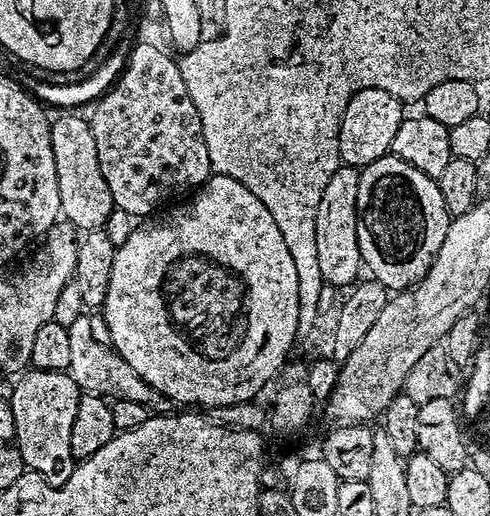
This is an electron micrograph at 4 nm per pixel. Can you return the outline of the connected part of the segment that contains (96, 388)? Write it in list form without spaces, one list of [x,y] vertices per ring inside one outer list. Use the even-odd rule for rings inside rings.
[[[84,314],[79,316],[69,327],[69,366],[67,373],[77,382],[80,393],[104,398],[114,398],[115,400],[128,400],[129,402],[141,402],[159,414],[167,414],[172,411],[173,404],[168,397],[163,396],[153,386],[149,386],[147,381],[141,379],[125,362],[125,358],[120,356],[110,344],[97,342],[93,335],[91,316]]]

